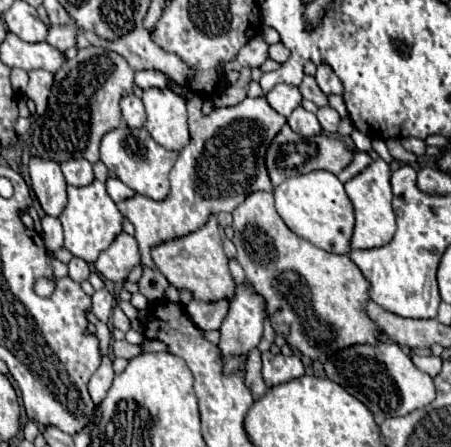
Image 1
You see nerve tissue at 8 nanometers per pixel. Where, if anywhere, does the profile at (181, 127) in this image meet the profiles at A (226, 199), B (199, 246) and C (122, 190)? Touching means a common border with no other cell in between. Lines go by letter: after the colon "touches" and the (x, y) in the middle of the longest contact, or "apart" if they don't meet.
A: touches (187, 126)
B: apart
C: apart

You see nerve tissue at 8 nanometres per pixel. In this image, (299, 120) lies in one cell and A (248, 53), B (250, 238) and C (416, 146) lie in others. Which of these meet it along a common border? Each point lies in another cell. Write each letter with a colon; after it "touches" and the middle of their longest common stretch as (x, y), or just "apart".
A: apart
B: apart
C: apart

